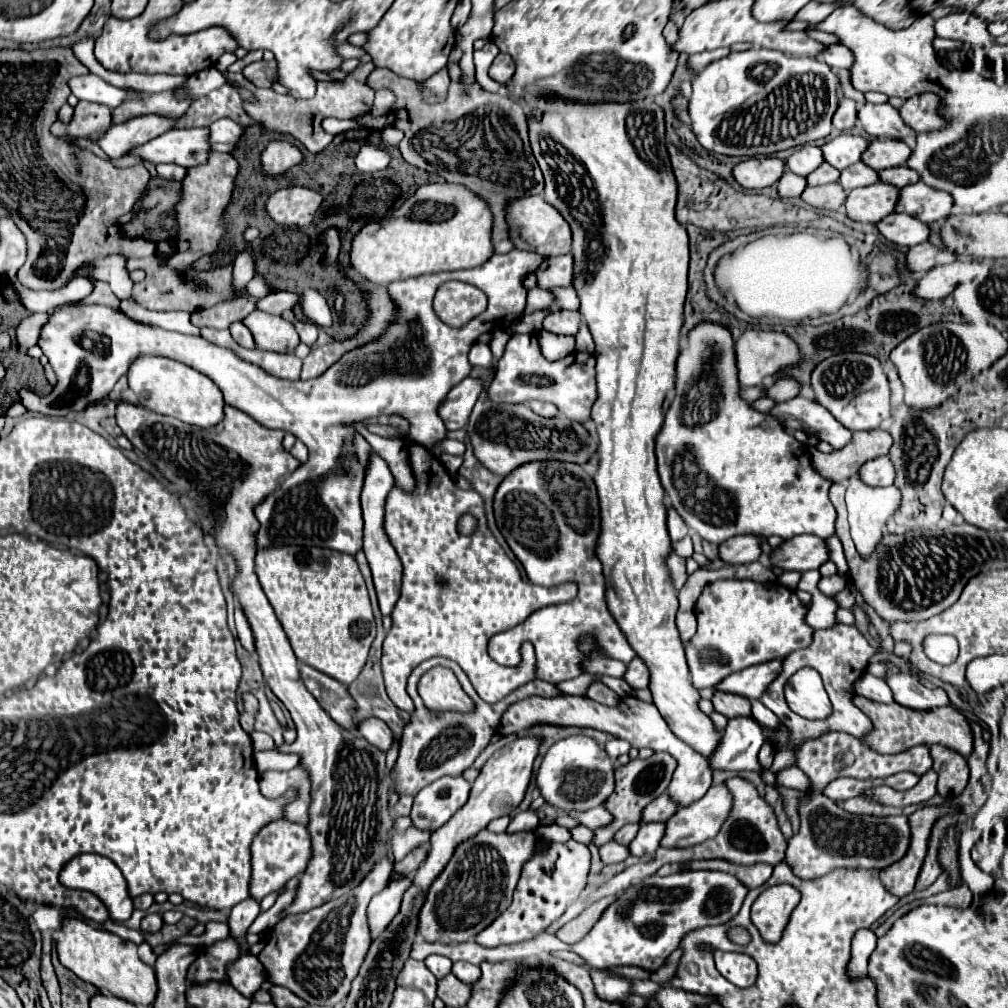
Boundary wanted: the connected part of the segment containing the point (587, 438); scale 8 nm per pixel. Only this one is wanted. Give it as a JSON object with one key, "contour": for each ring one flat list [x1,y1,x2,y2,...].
{"contour":[[472,367,470,377,484,381,484,389,472,409,466,431,470,435,478,461,482,461,482,465,486,465,490,471,506,477,520,465,532,461,568,461,584,465,596,455,598,443,582,423,570,421,564,415,550,419,540,417,524,403,522,405,494,403,488,397,488,387,494,379,494,373,490,373,490,369]]}

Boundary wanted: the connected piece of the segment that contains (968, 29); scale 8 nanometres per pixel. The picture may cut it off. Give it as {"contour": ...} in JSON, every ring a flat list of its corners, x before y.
{"contour":[[954,13,934,21,936,37,944,39,960,39,972,45,972,51,978,51,986,45,992,45,994,39,986,29,986,21,972,13]]}

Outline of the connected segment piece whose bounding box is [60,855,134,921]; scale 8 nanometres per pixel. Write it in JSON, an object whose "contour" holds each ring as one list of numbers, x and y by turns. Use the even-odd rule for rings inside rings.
{"contour":[[78,855,62,869,60,881,62,881,62,885,66,885,70,889,86,889,86,891,96,893,104,901,104,905,108,907,110,917,114,921,126,921,126,919,130,919,130,915,134,911,132,897,128,893,128,883,126,883,122,871,108,857,102,857,102,855]]}

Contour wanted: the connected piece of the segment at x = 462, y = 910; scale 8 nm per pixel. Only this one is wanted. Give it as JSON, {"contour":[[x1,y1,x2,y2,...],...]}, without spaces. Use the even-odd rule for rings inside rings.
{"contour":[[482,831,470,841,458,845,450,865,430,887,426,905,420,913,420,935,426,941,464,943,486,929,512,903,520,871,530,861,536,845,536,833,492,833]]}

